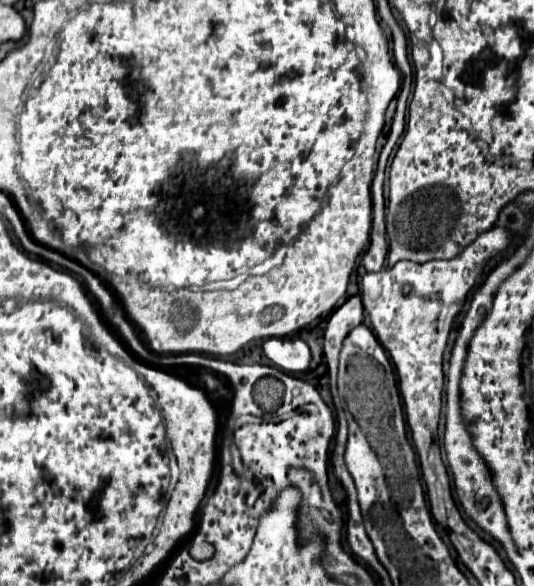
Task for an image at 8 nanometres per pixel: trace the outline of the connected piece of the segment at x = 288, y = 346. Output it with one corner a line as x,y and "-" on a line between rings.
296,336
264,340
264,354
286,372
304,372
310,364
310,348

